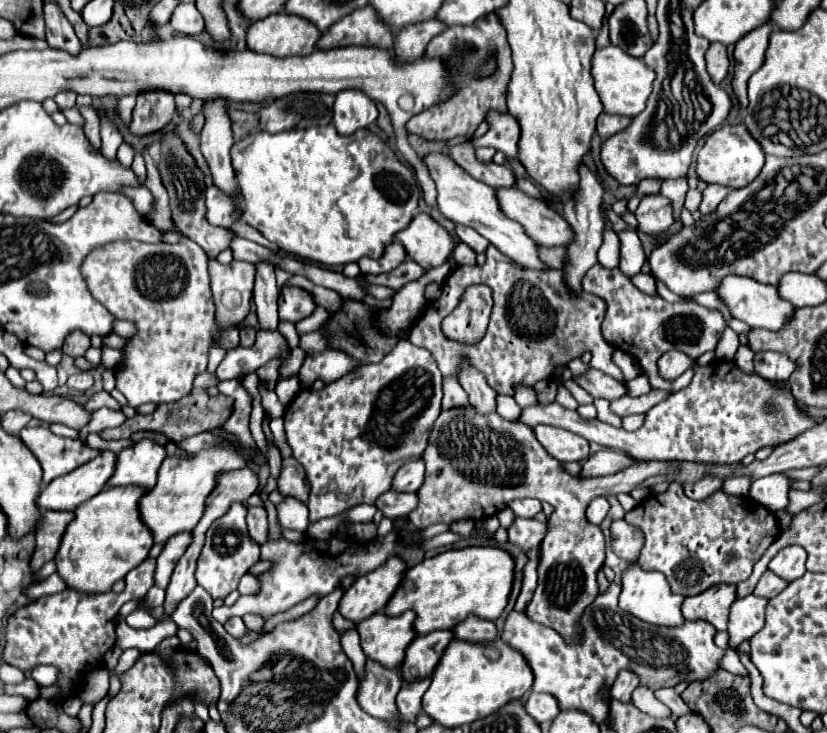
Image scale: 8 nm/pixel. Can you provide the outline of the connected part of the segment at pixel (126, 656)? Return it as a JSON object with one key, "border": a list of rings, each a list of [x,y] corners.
{"border":[[[126,649],[124,653],[122,653],[122,657],[120,657],[120,661],[118,661],[118,665],[114,667],[114,673],[120,677],[122,673],[126,673],[132,665],[134,665],[134,661],[140,657],[140,651],[138,649]]]}

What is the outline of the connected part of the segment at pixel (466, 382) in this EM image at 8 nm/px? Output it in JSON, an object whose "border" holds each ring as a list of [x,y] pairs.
{"border":[[[462,361],[458,369],[458,381],[462,389],[468,393],[470,403],[474,403],[478,411],[482,413],[494,411],[494,397],[496,397],[494,389],[486,383],[486,377],[478,369],[474,369],[468,361]]]}

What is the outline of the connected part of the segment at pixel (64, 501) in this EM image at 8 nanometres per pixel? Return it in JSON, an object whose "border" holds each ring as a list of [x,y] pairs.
{"border":[[[102,451],[86,465],[74,469],[66,477],[54,479],[38,497],[42,511],[76,511],[82,503],[98,495],[116,469],[116,453]]]}

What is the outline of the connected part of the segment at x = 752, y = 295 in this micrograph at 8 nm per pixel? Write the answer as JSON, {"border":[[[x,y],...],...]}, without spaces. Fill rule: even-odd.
{"border":[[[738,275],[724,277],[714,291],[716,291],[718,299],[728,307],[732,317],[744,321],[752,329],[754,327],[782,329],[782,325],[790,319],[790,313],[794,313],[794,307],[786,305],[786,301],[782,301],[778,297],[778,291],[776,291],[774,285],[762,285],[762,283],[758,283],[754,279],[748,279],[748,277],[738,277]]]}

